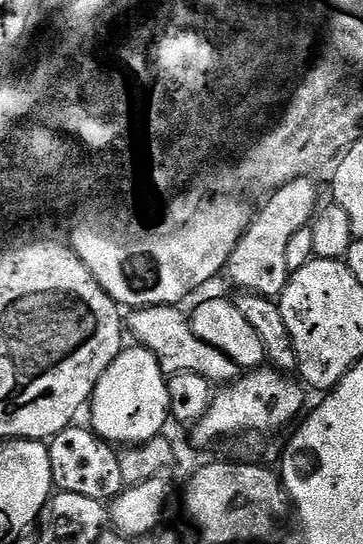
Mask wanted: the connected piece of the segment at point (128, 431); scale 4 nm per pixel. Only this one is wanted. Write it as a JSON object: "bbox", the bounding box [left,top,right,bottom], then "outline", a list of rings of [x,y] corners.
{"bbox":[89,347,169,447],"outline":[[[127,347],[122,353],[109,363],[105,375],[97,383],[97,387],[91,392],[89,413],[91,409],[90,428],[96,437],[118,447],[140,446],[143,442],[150,441],[164,432],[167,421],[169,422],[169,391],[167,390],[168,378],[164,376],[158,359],[150,350],[142,347]]]}

